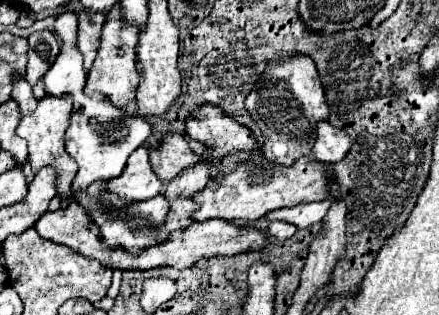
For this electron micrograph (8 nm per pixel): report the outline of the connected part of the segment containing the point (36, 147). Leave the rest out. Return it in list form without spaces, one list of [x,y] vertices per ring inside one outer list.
[[[43,97],[37,101],[37,109],[27,115],[21,117],[19,127],[17,127],[17,135],[23,137],[29,143],[29,165],[33,169],[33,173],[37,173],[39,169],[51,165],[57,171],[57,195],[61,197],[61,207],[69,207],[71,205],[71,183],[73,177],[77,173],[77,163],[67,155],[65,147],[63,147],[63,135],[67,129],[67,119],[71,113],[71,97]]]

